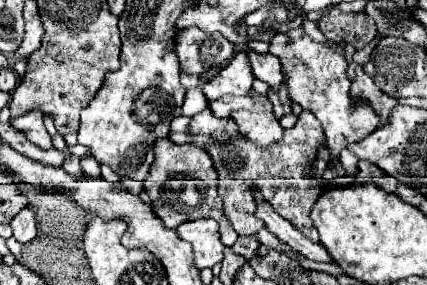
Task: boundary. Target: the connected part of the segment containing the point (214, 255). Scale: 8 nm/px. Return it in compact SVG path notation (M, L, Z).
M198 219L198 221L186 221L176 227L176 233L180 239L192 243L194 249L194 265L198 269L214 267L222 261L222 249L218 237L218 223L214 219Z

